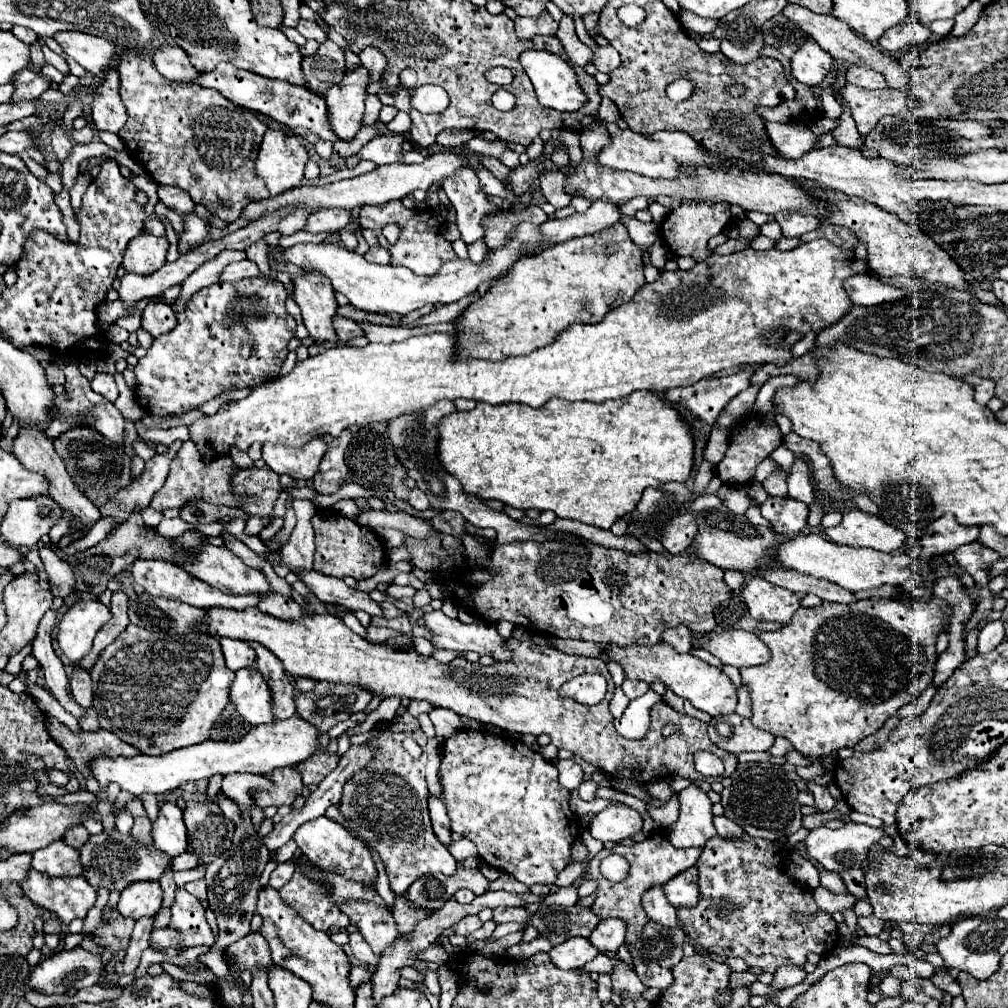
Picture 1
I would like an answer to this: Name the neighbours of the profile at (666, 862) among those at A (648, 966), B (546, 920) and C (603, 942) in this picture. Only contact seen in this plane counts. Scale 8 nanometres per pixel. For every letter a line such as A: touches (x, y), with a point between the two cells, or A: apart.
A: touches (640, 933)
B: touches (595, 912)
C: touches (622, 921)

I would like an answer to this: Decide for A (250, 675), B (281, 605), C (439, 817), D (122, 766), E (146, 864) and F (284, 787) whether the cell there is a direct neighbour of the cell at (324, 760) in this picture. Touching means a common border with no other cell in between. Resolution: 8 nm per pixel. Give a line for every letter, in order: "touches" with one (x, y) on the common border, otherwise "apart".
A: apart
B: apart
C: apart
D: touches (305, 759)
E: apart
F: touches (299, 774)

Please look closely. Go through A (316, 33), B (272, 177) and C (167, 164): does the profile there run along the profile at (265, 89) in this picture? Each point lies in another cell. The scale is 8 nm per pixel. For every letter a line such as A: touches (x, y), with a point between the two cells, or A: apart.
A: apart
B: touches (296, 135)
C: touches (224, 96)

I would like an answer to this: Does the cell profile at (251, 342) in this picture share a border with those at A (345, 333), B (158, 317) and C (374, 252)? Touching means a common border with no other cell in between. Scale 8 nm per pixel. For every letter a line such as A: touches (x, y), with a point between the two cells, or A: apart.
A: apart
B: touches (171, 329)
C: apart

